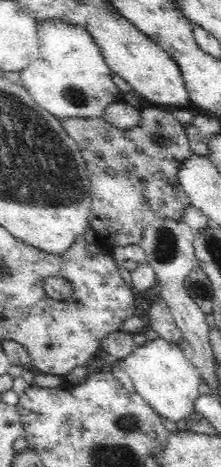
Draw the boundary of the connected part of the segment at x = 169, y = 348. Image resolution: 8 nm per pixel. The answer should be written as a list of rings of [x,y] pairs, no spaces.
[[[160,338],[149,340],[147,344],[136,347],[129,357],[119,360],[117,365],[127,372],[136,392],[159,418],[179,423],[196,411],[198,399],[202,396],[199,391],[202,381],[182,347]]]

